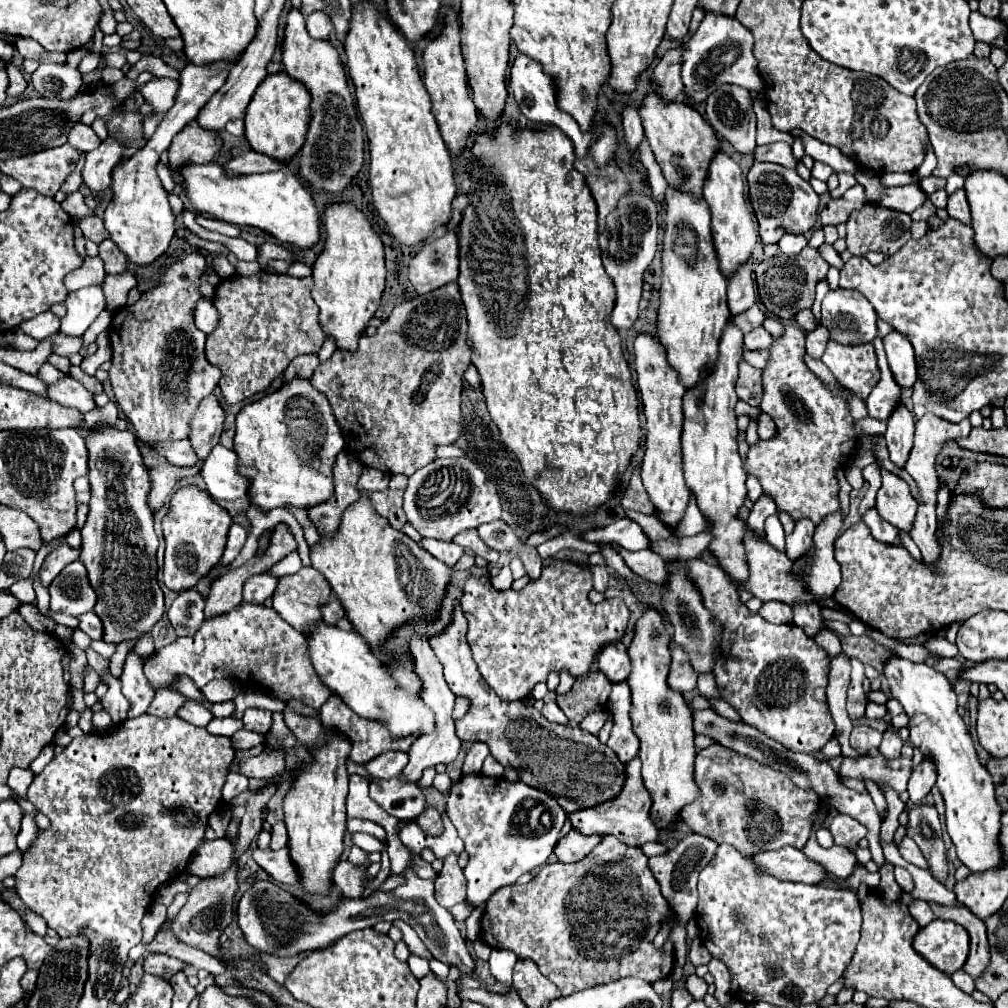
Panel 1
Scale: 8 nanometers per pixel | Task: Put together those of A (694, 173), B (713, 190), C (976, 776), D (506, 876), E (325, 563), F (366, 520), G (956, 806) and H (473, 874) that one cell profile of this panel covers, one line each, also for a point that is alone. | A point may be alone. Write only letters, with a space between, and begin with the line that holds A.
A
B
C G
D H
E F

